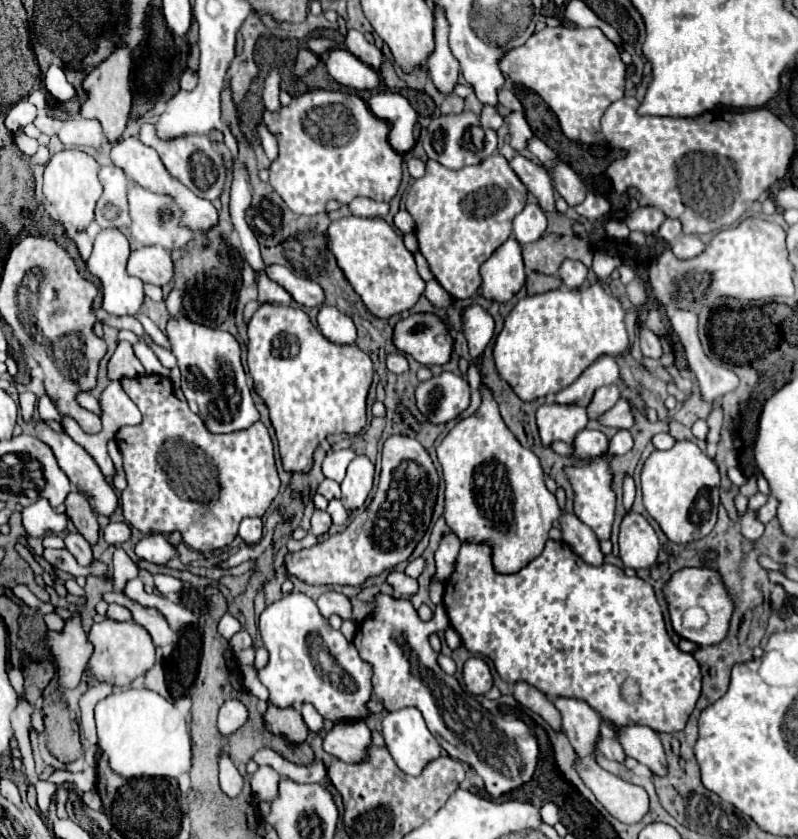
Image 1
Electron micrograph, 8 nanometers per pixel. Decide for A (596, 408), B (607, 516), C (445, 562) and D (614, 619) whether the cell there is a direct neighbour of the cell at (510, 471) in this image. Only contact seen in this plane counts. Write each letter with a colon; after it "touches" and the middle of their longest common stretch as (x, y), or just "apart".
A: apart
B: touches (587, 525)
C: touches (456, 537)
D: touches (491, 559)

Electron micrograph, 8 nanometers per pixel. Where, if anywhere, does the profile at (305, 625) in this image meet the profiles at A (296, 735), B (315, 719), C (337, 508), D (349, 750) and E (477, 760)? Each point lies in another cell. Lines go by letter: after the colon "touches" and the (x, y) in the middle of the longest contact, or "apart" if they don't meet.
A: touches (282, 707)
B: touches (313, 706)
C: apart
D: touches (349, 719)
E: touches (366, 663)

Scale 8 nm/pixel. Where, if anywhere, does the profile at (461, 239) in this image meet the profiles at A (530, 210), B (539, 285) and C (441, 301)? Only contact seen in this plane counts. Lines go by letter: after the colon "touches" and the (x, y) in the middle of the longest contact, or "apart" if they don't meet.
A: touches (514, 218)
B: apart
C: touches (443, 287)

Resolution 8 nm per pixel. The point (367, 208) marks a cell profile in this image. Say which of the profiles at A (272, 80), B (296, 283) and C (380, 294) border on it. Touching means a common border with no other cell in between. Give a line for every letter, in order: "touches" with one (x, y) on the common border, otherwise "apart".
A: apart
B: apart
C: touches (364, 216)

